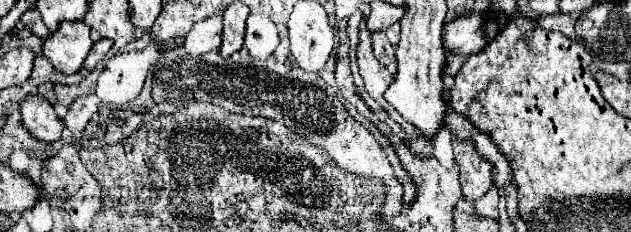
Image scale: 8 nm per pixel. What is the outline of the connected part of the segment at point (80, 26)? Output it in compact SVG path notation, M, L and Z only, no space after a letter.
M83 21L61 23L53 35L43 41L43 55L55 71L69 75L77 73L93 47L89 27Z

